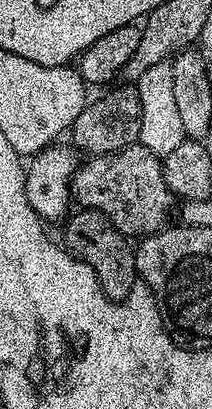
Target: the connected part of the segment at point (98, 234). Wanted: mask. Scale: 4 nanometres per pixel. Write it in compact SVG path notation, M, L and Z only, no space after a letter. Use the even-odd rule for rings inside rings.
M81 208L76 212L80 213L73 212L63 222L63 244L69 253L73 253L80 261L85 261L96 272L102 291L108 296L109 301L119 303L128 300L132 289L138 283L136 255L129 238L118 232L96 209Z

